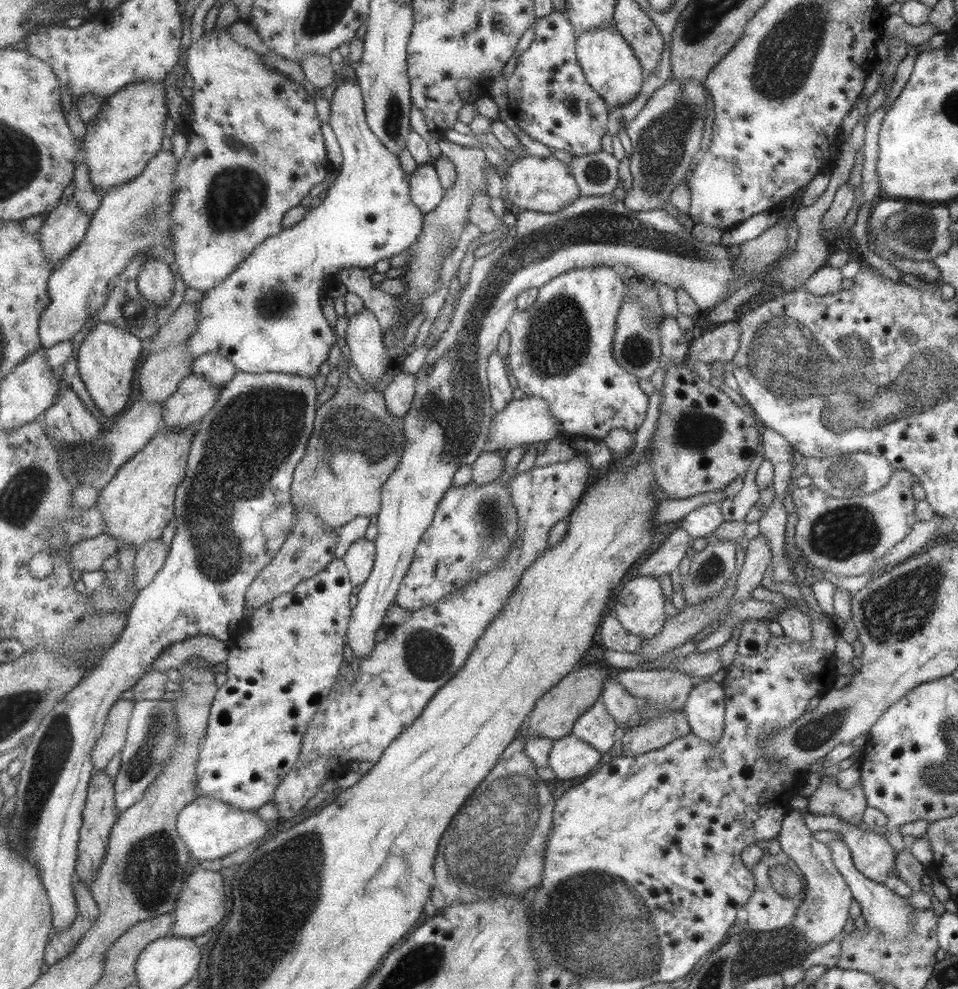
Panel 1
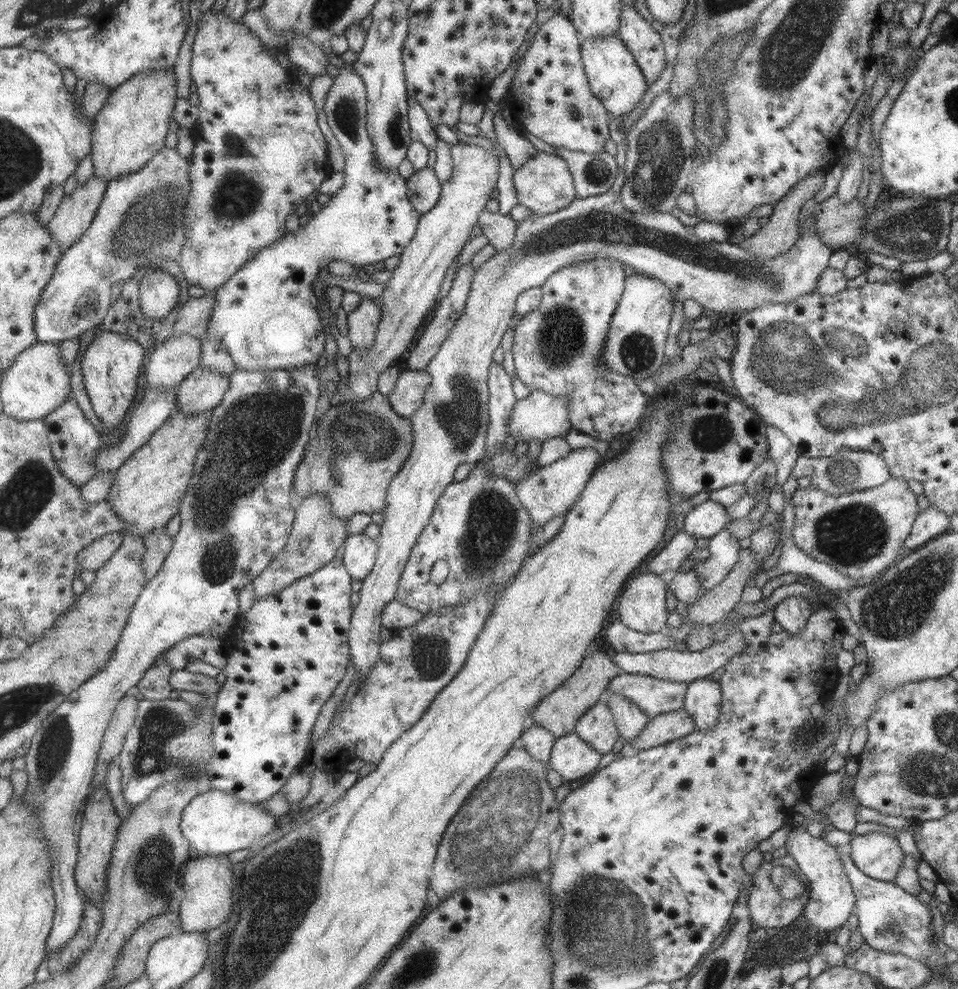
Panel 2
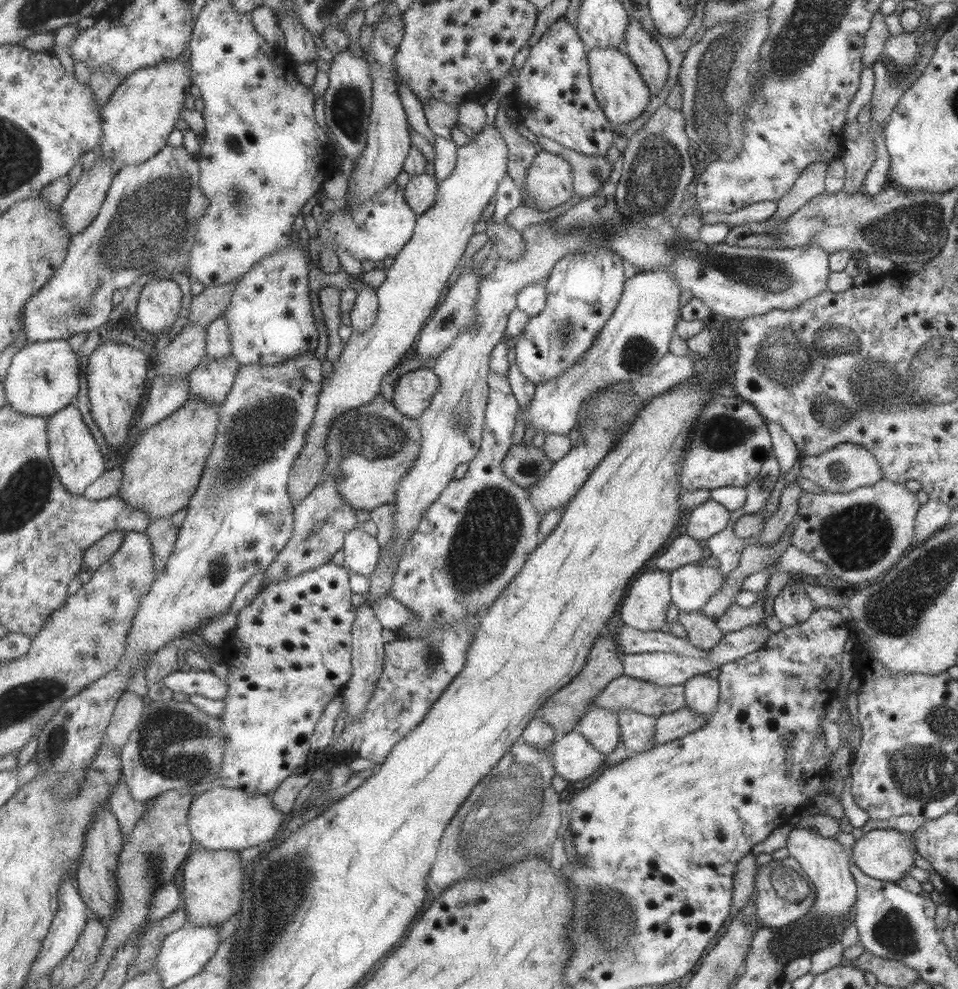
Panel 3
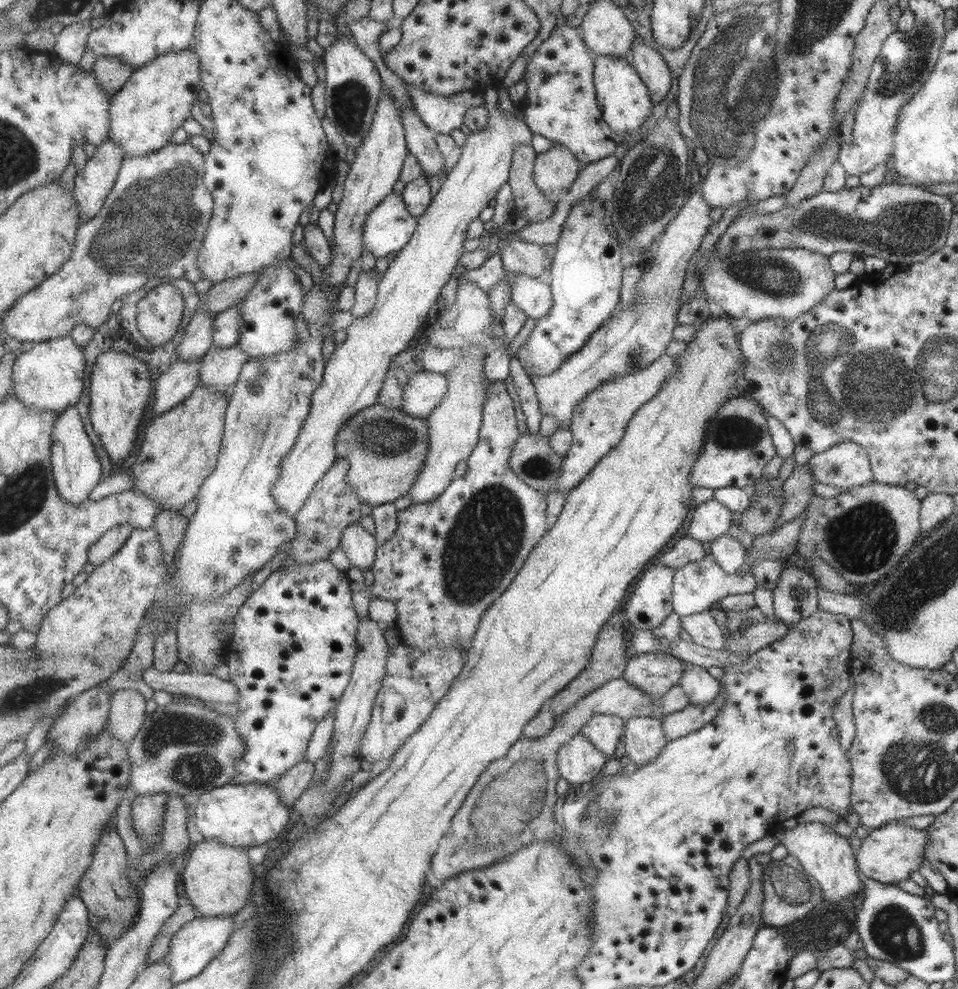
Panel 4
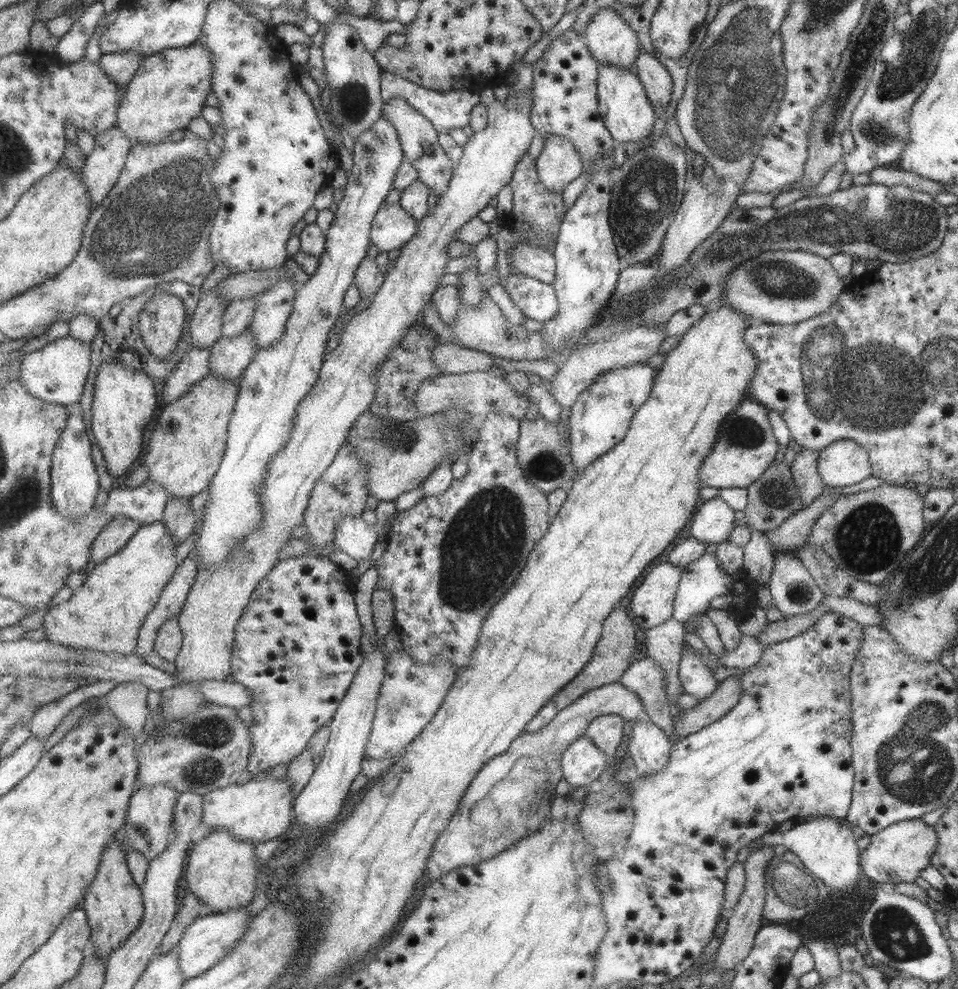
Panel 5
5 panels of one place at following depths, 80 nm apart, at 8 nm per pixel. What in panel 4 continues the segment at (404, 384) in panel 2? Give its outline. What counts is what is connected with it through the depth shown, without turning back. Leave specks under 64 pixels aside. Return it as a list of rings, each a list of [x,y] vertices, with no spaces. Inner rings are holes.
[[[423,372],[415,375],[405,389],[405,412],[427,419],[441,406],[449,393],[449,378],[445,374]]]

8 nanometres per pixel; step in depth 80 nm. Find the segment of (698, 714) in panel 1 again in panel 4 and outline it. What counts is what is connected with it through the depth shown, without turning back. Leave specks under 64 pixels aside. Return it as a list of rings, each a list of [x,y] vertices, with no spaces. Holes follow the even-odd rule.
[[[686,663],[680,677],[676,680],[691,705],[706,705],[716,697],[721,688],[720,682],[711,677],[706,668]]]

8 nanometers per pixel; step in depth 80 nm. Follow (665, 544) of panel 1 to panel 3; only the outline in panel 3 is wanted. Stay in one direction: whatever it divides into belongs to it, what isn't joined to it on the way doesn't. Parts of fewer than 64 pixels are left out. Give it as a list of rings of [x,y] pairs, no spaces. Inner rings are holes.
[[[686,533],[673,539],[665,552],[653,562],[653,566],[656,569],[669,572],[684,564],[705,560],[701,550],[702,547],[699,546],[698,540],[691,538]]]

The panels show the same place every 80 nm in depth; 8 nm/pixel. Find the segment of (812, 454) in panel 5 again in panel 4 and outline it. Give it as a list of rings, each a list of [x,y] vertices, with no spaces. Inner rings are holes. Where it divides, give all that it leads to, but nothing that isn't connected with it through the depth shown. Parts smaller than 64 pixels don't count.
[[[807,463],[794,465],[790,475],[784,480],[782,488],[784,501],[772,530],[780,527],[784,522],[797,518],[804,512],[809,501],[814,497],[814,482],[816,480]]]

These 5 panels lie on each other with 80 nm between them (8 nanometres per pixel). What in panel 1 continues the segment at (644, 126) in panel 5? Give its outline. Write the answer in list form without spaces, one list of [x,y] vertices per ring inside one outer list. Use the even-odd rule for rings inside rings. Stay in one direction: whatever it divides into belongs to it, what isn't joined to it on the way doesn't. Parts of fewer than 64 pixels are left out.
[[[613,25],[582,32],[575,39],[575,54],[587,84],[604,100],[608,109],[629,103],[640,91],[645,72]]]

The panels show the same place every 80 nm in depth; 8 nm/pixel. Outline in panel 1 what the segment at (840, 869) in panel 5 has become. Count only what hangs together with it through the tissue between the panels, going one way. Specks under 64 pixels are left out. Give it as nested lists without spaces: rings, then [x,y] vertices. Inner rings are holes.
[[[791,809],[783,818],[778,832],[778,842],[781,851],[797,865],[805,885],[803,900],[797,907],[790,927],[804,936],[810,948],[818,948],[841,933],[847,922],[849,904],[853,900],[851,891],[831,862],[829,848],[812,837],[812,832],[806,828],[798,810]]]

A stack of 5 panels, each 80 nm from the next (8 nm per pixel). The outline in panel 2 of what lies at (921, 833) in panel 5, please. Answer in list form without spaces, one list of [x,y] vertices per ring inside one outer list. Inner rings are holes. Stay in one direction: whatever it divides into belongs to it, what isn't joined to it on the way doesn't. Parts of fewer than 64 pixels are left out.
[[[869,832],[850,839],[850,858],[868,878],[892,882],[903,863],[903,852],[896,838],[883,832]]]

